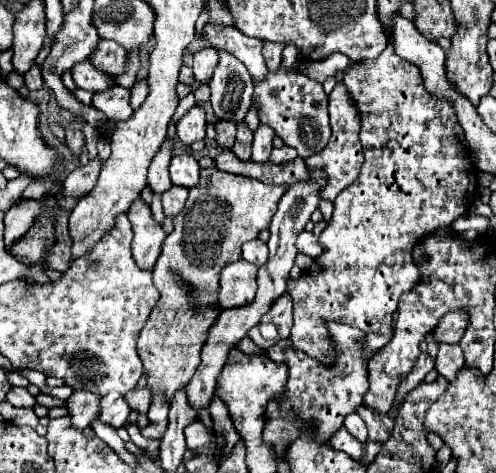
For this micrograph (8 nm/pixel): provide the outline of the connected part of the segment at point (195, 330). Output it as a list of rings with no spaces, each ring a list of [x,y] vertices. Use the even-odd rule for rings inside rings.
[[[217,168],[201,170],[201,180],[191,188],[183,212],[175,216],[175,228],[165,238],[153,268],[153,282],[161,292],[161,300],[137,340],[137,354],[143,362],[143,374],[147,376],[147,388],[151,394],[161,392],[171,404],[175,392],[195,374],[201,348],[207,340],[207,330],[213,326],[219,310],[219,274],[227,264],[241,258],[243,242],[255,240],[259,232],[269,226],[283,192],[287,192],[287,188],[263,184],[255,178],[221,172]],[[169,270],[173,270],[175,276],[171,276]],[[177,276],[185,284],[197,288],[197,304],[193,304],[179,288],[175,282]]]

